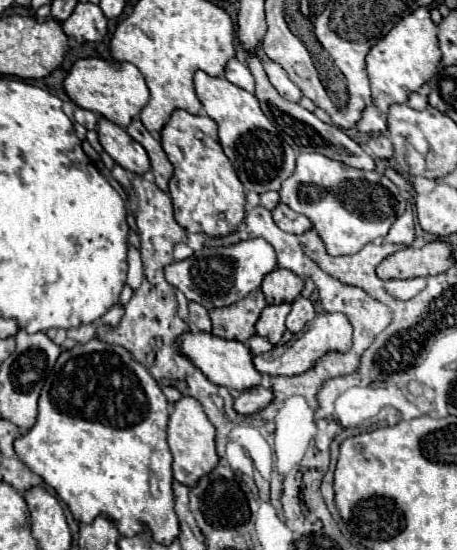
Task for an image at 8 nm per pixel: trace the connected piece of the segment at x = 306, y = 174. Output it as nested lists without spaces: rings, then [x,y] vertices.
[[[320,153],[298,155],[294,173],[282,183],[280,201],[312,221],[330,255],[352,255],[366,243],[384,239],[396,217],[406,209],[404,191],[400,191],[386,175],[352,169]]]

